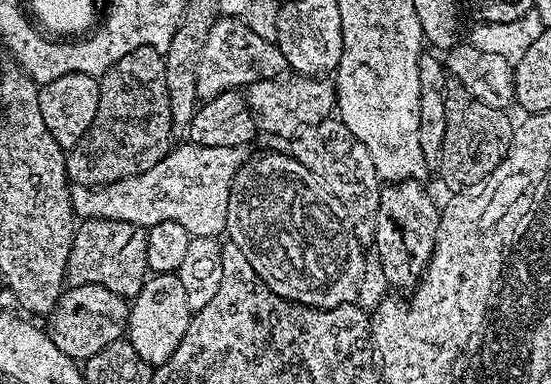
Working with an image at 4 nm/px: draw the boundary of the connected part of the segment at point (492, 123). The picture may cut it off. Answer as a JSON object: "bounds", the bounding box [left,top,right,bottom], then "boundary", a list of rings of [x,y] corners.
{"bounds":[438,79,514,190],"boundary":[[[449,79],[445,86],[446,132],[442,139],[442,148],[438,159],[440,176],[448,184],[457,184],[460,190],[469,186],[479,186],[487,180],[490,173],[504,160],[504,155],[510,150],[514,120],[508,117],[509,113],[503,108],[486,106],[486,102],[478,102],[458,81]]]}

